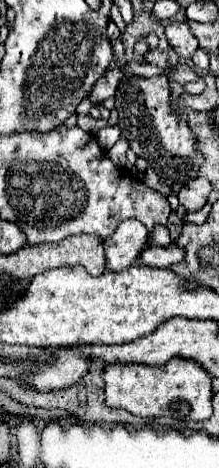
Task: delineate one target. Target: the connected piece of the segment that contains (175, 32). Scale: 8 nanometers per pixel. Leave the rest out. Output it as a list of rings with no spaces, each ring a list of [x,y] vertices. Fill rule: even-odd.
[[[171,22],[171,24],[167,24],[165,34],[167,34],[167,40],[169,40],[171,48],[177,54],[187,56],[187,58],[191,58],[195,54],[197,38],[191,34],[187,22]]]

